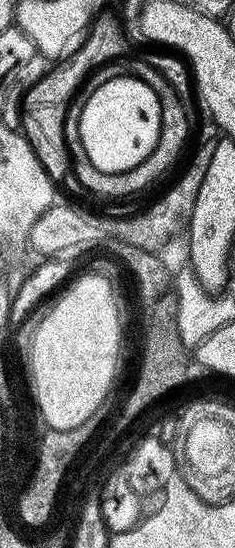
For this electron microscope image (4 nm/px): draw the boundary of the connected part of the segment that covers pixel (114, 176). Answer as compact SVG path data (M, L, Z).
M165 83L163 86L156 88L156 97L160 103L160 137L154 146L154 150L150 150L150 154L146 158L142 158L142 162L138 162L138 166L134 166L130 170L122 170L121 172L107 172L106 170L98 170L98 166L94 166L94 162L90 162L90 158L86 158L86 150L82 146L82 134L76 130L71 133L68 142L68 159L70 161L70 172L76 180L88 192L93 192L96 196L101 196L104 200L124 200L127 196L136 196L139 192L147 190L151 184L156 184L172 167L176 164L176 159L184 152L184 147L188 144L188 135L192 132L192 124L188 121L188 108L185 97L178 94L178 90L174 90L174 86Z

